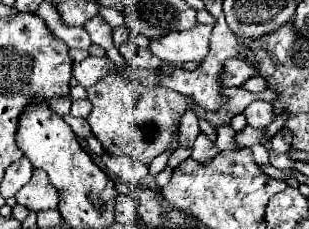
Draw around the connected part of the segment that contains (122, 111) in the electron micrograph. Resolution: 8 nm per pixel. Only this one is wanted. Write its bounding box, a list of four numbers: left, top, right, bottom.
[87,74,275,166]

